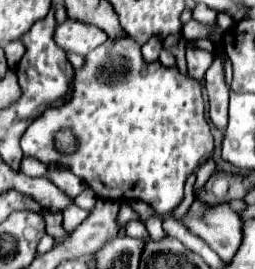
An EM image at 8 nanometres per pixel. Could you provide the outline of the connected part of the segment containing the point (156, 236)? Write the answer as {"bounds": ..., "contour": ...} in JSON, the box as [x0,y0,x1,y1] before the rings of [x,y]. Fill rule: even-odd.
{"bounds":[147,217,167,241],"contour":[[[159,217],[147,221],[147,233],[149,233],[151,241],[161,241],[161,239],[167,237],[167,233],[161,229],[161,219]]]}

